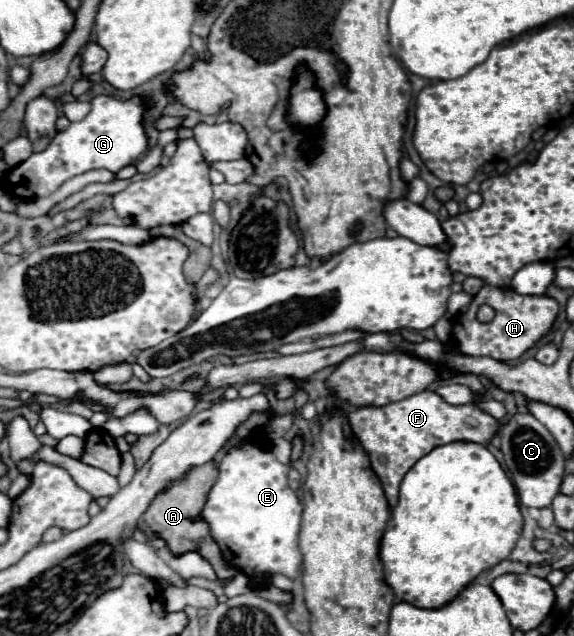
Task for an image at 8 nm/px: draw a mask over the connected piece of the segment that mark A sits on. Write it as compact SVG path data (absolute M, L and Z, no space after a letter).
M219 458L207 462L199 468L193 468L183 480L179 480L179 484L173 484L167 492L163 492L163 496L157 496L153 500L151 508L143 514L143 520L147 522L147 526L151 528L151 532L155 536L165 540L171 554L181 556L185 552L199 552L213 566L213 570L217 572L217 578L227 582L237 574L237 570L231 568L229 564L225 564L221 550L209 532L209 524L201 518L201 510L207 502L209 490L213 488L213 484L217 480L217 472L219 472Z

